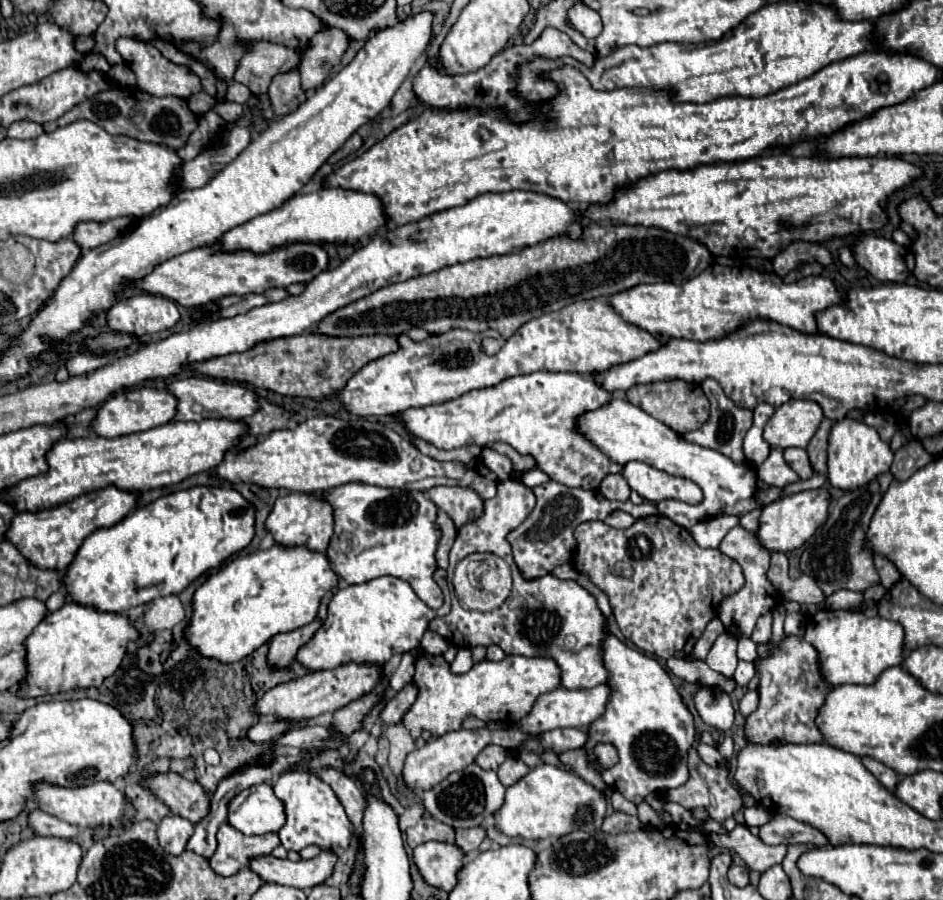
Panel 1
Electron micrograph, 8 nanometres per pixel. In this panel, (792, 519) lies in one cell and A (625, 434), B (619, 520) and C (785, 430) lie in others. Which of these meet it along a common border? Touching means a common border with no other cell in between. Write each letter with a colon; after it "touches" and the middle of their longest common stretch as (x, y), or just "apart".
A: touches (769, 503)
B: apart
C: apart

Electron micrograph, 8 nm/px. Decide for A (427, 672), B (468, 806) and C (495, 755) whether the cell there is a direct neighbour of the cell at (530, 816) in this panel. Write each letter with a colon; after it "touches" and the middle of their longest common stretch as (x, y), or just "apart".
A: apart
B: touches (503, 802)
C: apart

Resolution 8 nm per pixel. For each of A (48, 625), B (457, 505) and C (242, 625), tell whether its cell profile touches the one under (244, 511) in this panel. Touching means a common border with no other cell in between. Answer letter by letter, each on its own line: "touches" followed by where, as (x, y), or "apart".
A: touches (92, 608)
B: apart
C: touches (228, 559)

